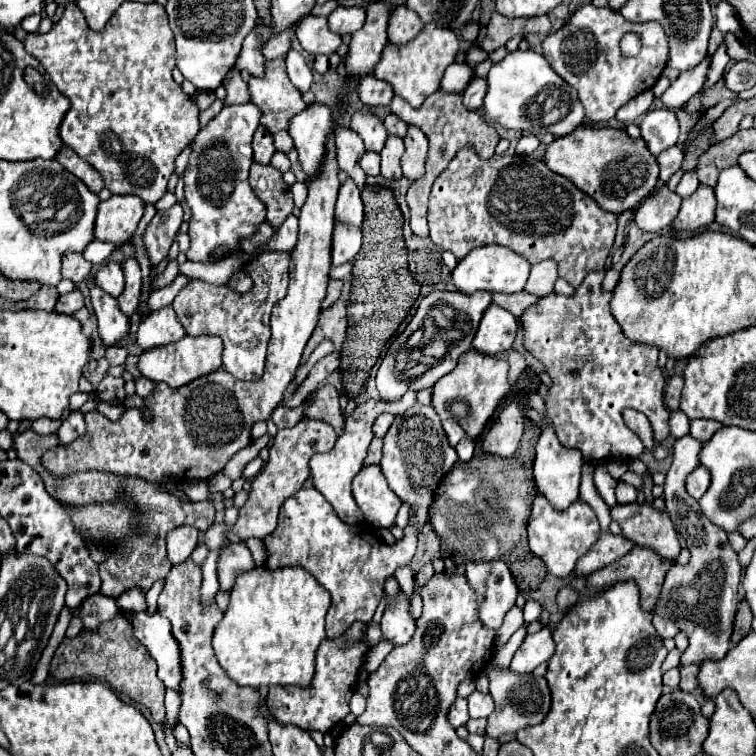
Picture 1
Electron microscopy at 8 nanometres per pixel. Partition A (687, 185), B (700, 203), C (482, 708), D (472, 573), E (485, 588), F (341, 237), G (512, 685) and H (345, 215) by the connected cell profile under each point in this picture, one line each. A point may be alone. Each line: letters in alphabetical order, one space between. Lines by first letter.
A
B
C
D E
F
G
H

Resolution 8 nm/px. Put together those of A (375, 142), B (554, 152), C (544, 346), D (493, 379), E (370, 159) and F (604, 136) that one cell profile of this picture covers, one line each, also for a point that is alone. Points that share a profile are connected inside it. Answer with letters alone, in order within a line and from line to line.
A
B F
C
D
E

